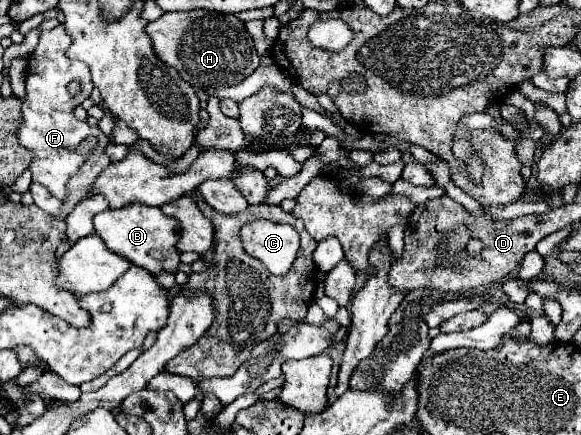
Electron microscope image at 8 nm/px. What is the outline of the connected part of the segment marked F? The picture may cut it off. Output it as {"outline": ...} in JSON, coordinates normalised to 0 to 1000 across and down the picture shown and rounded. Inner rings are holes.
{"outline":[[[98,57],[88,71],[71,76],[67,103],[53,126],[53,154],[46,159],[46,228],[40,232],[40,283],[31,301],[31,320],[40,338],[53,343],[60,352],[50,389],[57,393],[57,416],[81,430],[98,457],[112,457],[112,425],[122,402],[133,398],[133,389],[150,366],[143,352],[136,352],[129,338],[153,310],[164,310],[170,320],[170,333],[164,347],[181,347],[188,333],[184,310],[170,292],[153,292],[143,278],[133,278],[126,269],[126,246],[139,241],[160,205],[153,154],[126,140],[112,126],[119,113],[119,80],[105,57]],[[136,186],[139,209],[133,218],[119,214],[119,191]]]}

